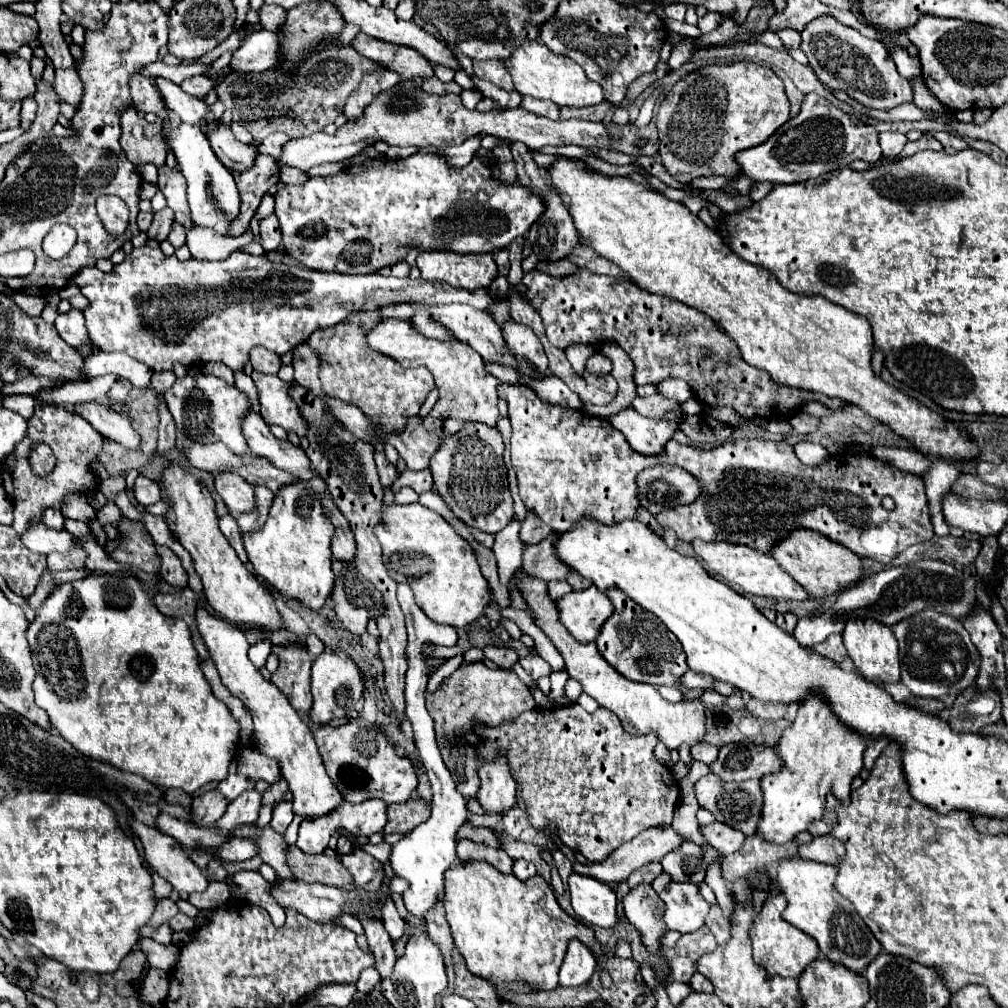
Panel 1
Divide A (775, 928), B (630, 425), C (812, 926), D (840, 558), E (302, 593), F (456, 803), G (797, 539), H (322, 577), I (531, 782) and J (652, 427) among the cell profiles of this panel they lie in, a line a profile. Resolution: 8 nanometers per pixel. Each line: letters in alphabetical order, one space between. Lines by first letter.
A
B J
C
D G
E H
F
I

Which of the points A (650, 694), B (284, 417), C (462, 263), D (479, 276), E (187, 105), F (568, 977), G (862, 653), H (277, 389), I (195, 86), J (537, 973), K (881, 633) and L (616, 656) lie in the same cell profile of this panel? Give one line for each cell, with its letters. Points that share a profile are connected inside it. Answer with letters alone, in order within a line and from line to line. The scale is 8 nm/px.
A
B H
C D
E
F
G K
I
J
L

